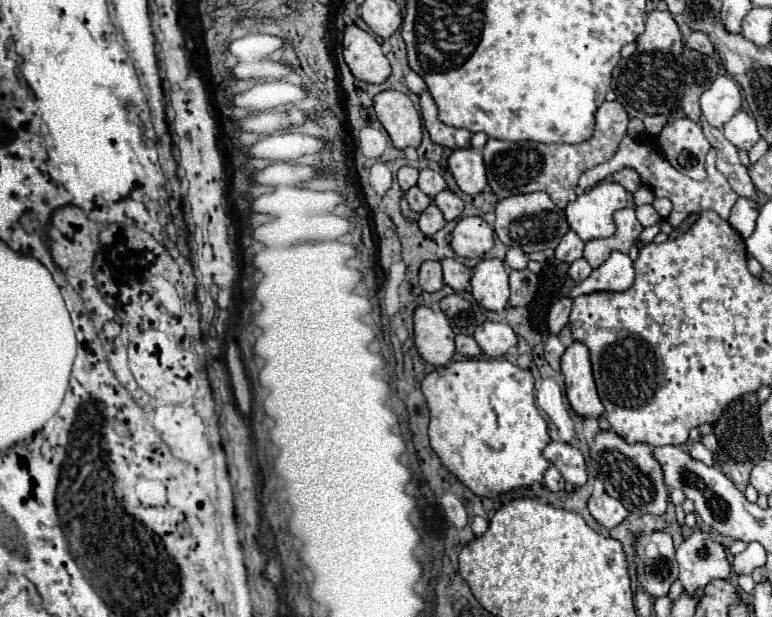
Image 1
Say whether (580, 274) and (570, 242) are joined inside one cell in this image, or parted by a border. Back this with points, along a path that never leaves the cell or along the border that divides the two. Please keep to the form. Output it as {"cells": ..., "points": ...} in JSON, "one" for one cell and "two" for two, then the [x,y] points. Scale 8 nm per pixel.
{"cells":"two","points":[[569,266],[574,261],[583,258]]}

